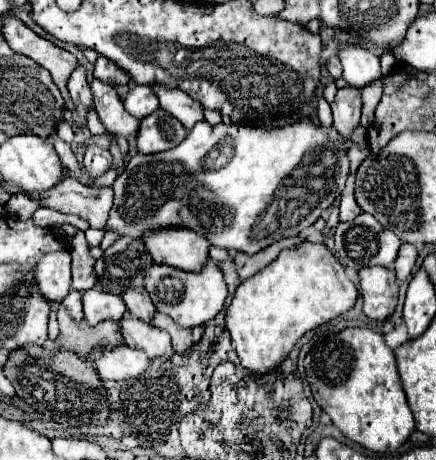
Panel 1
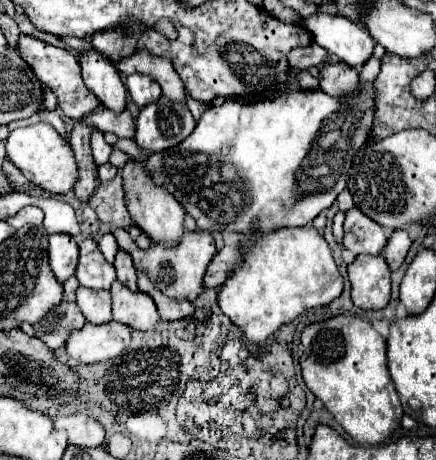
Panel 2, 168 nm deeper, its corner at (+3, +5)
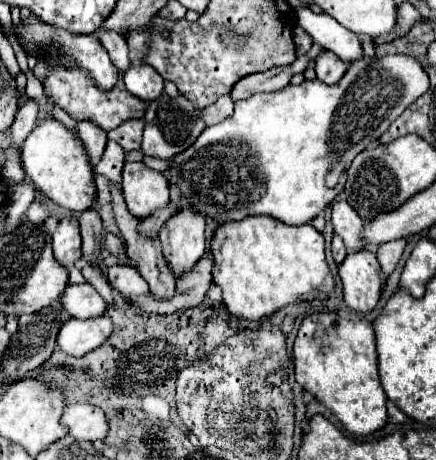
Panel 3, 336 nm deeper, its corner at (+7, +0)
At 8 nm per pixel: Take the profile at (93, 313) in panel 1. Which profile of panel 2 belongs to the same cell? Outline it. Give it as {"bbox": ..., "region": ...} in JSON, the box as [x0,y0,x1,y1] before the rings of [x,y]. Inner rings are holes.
{"bbox":[77,286,113,324],"region":[[[79,286],[77,288],[77,304],[91,324],[107,324],[113,320],[111,314],[111,296],[107,290],[89,290]]]}

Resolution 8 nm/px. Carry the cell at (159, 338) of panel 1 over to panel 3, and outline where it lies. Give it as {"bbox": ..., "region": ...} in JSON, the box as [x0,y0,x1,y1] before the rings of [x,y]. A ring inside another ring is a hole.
{"bbox":[107,265,149,301],"region":[[[111,265],[107,271],[111,287],[129,301],[129,295],[145,295],[149,291],[147,281],[141,277],[141,273],[135,267],[125,265]]]}

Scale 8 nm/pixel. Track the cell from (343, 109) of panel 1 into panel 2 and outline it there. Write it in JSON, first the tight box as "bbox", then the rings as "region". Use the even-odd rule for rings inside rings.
{"bbox":[319,62,359,98],"region":[[[341,62],[325,64],[321,68],[319,86],[321,86],[321,90],[325,94],[329,94],[333,98],[351,96],[351,94],[355,94],[359,90],[357,70],[355,68],[347,68],[347,64],[341,64]]]}

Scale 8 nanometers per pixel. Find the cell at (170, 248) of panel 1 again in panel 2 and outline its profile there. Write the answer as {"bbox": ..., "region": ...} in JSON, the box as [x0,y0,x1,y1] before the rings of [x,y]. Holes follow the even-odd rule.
{"bbox":[123,160,185,248],"region":[[[129,160],[123,168],[123,184],[125,184],[125,198],[127,198],[127,210],[133,218],[133,222],[151,238],[153,244],[161,244],[165,248],[175,248],[185,234],[183,220],[185,210],[169,192],[161,192],[161,188],[153,188],[149,180],[145,180],[145,172],[141,172],[141,164]]]}

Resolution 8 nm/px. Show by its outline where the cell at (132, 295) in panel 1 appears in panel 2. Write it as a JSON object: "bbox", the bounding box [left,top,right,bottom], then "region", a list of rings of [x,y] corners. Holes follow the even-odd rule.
{"bbox":[113,250,137,292],"region":[[[119,250],[117,256],[115,256],[113,266],[115,266],[115,270],[117,270],[117,280],[121,280],[121,284],[127,286],[129,290],[137,292],[137,272],[135,272],[135,268],[133,268],[131,256],[129,256],[125,250]]]}

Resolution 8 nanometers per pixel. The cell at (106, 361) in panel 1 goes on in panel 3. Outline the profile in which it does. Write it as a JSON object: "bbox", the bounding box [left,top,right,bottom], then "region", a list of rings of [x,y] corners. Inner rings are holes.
{"bbox":[57,315,113,357],"region":[[[99,315],[91,319],[75,319],[71,317],[57,335],[57,345],[61,351],[81,357],[93,349],[97,349],[113,331],[113,323],[109,315]]]}

